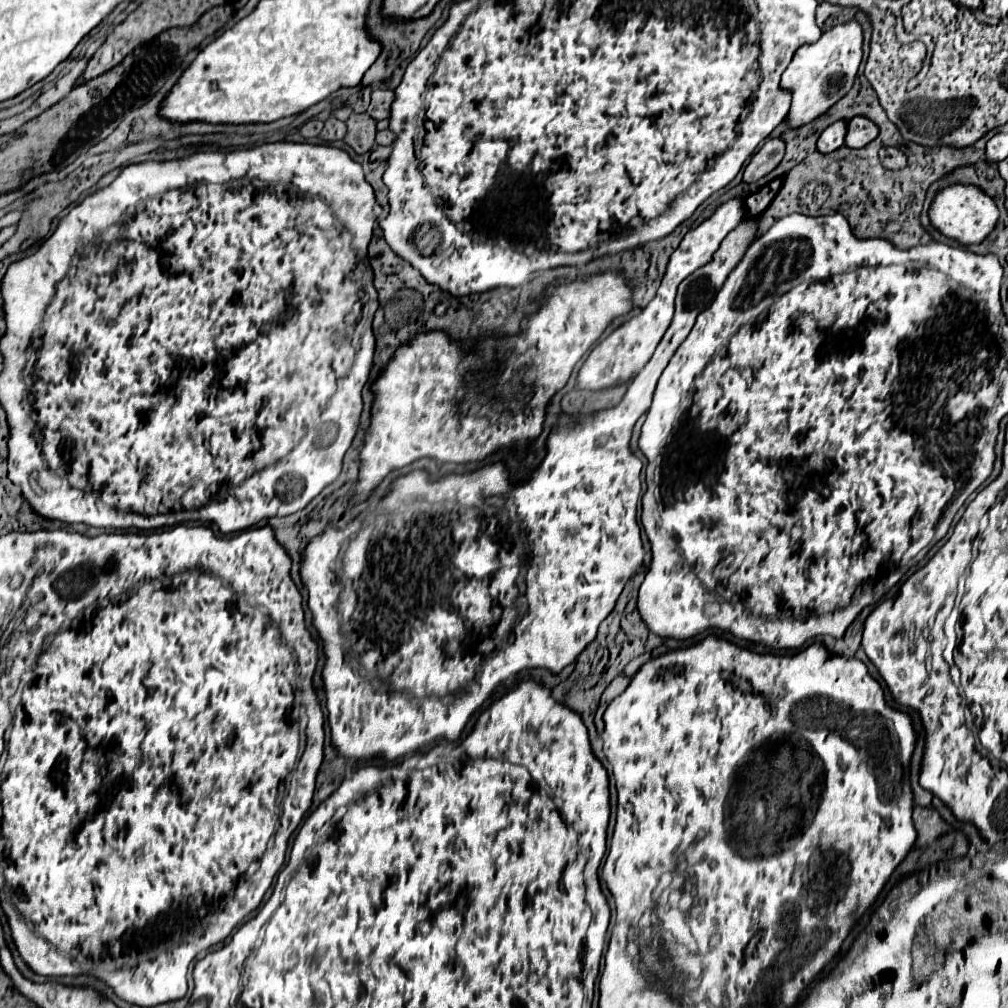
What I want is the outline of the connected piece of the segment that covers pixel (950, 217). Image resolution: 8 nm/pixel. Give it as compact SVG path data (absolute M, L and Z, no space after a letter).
M951 184L941 188L929 208L931 226L937 228L943 236L957 240L963 246L981 244L997 226L999 220L999 206L997 202L979 186L975 184Z

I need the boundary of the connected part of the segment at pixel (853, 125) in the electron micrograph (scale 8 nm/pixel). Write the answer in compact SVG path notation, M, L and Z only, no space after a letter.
M855 116L855 118L849 120L845 146L849 146L849 148L863 148L873 138L877 138L877 134L879 134L879 126L873 120L867 120L863 116Z

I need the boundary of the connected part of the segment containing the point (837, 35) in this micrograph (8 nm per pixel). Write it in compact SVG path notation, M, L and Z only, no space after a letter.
M847 20L825 30L815 44L805 44L799 48L781 76L781 86L793 92L793 102L789 110L789 122L793 128L811 122L831 108L839 98L843 98L855 80L857 68L863 58L863 26L857 20Z

